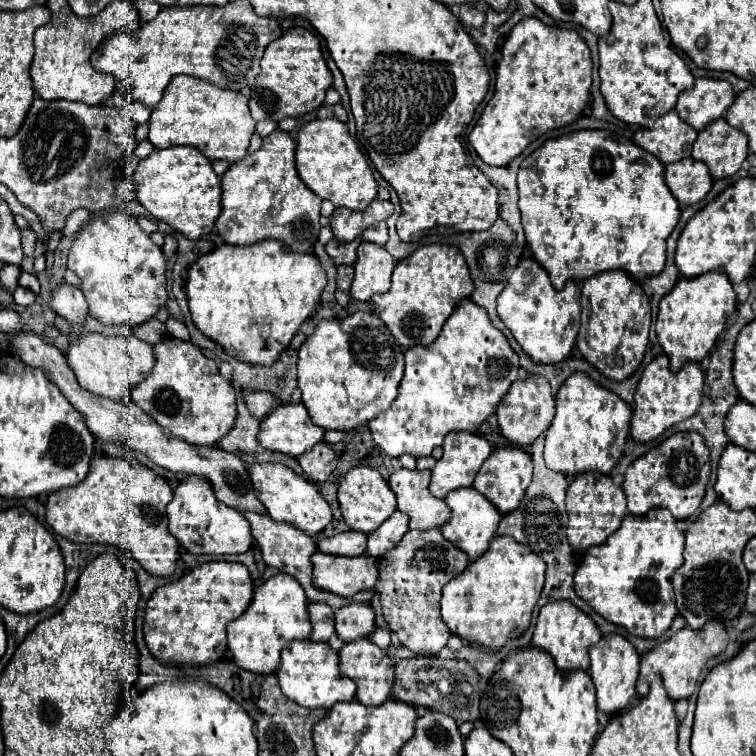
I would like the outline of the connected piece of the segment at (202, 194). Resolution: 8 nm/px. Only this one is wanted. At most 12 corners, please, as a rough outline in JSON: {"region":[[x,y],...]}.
{"region":[[192,146],[140,160],[138,202],[186,238],[222,212],[220,178]]}

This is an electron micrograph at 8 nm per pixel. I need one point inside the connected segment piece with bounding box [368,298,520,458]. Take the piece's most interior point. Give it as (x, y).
(458, 381)

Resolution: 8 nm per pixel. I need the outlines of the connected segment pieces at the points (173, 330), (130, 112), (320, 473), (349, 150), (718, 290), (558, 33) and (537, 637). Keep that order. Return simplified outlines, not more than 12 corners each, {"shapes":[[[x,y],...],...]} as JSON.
{"shapes":[[[170,318],[166,328],[174,338],[190,342],[188,328]],[[130,102],[124,114],[136,124],[148,122],[152,108],[142,102]],[[326,442],[298,458],[312,482],[322,482],[336,468],[336,452]],[[348,126],[298,128],[296,168],[322,200],[364,210],[378,192]],[[724,272],[680,278],[656,318],[678,372],[700,362],[736,312]],[[512,28],[470,134],[506,166],[586,108],[592,58],[574,30]],[[572,602],[540,608],[532,644],[560,670],[588,670],[602,634]]]}

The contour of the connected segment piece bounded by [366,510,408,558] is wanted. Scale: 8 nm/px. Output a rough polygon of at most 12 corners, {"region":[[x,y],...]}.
{"region":[[396,510],[368,534],[366,552],[380,558],[402,540],[408,516]]}

